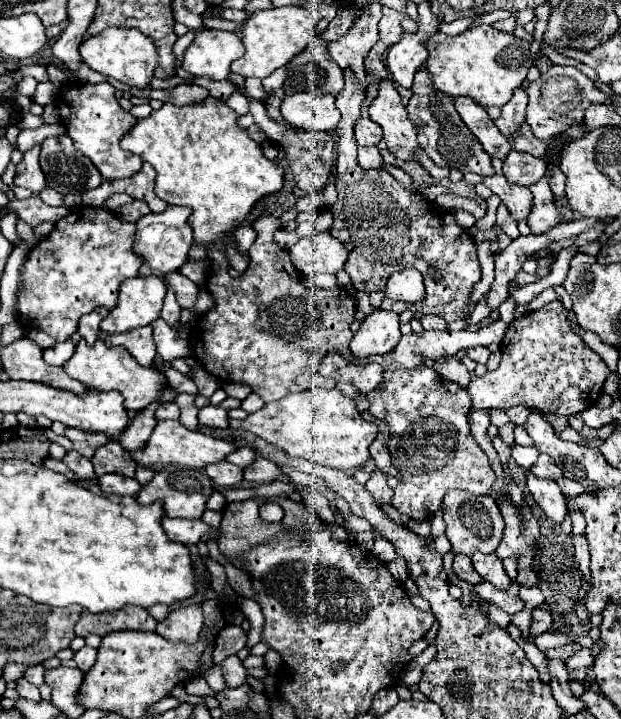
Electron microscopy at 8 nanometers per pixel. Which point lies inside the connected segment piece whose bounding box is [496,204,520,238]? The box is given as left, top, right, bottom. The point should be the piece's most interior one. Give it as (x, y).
(505, 221)

